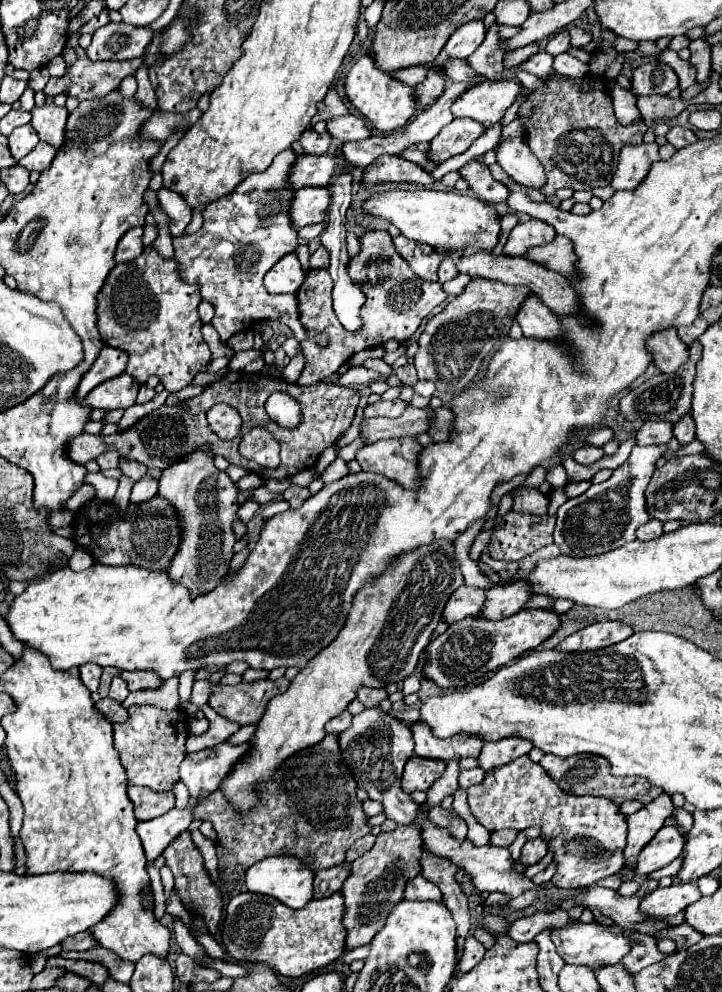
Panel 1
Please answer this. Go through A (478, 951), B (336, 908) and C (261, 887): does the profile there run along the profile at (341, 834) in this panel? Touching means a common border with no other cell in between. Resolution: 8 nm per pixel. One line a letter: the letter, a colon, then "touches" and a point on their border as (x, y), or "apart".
A: apart
B: apart
C: touches (284, 854)

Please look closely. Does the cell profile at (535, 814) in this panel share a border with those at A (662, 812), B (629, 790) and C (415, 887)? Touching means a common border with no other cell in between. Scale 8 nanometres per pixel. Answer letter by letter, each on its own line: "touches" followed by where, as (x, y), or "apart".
A: touches (625, 839)
B: touches (571, 792)
C: apart

